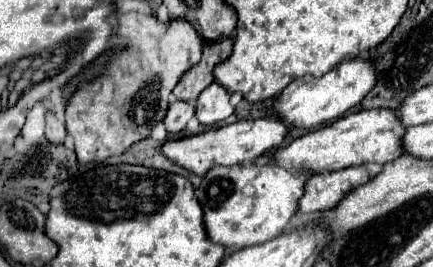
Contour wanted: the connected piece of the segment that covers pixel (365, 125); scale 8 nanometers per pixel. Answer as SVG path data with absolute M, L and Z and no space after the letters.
M374 108L374 110L360 110L338 118L334 124L322 126L316 132L304 134L302 138L294 140L290 146L280 148L274 156L274 164L286 168L308 168L310 172L332 172L348 166L360 164L386 164L396 160L404 154L402 136L406 128L398 118L396 110Z

